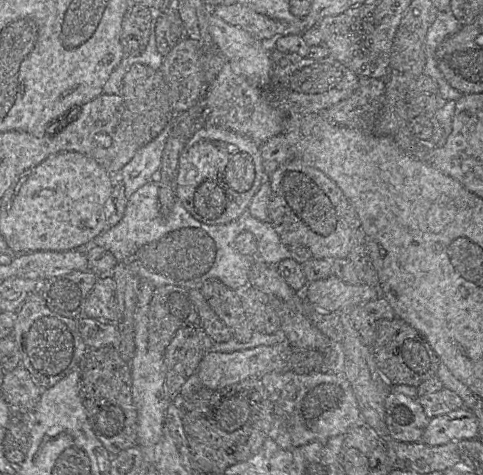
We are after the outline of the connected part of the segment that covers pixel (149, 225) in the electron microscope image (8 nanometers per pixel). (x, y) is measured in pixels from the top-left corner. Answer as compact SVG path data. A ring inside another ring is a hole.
M151 180L141 186L129 198L125 214L118 224L107 227L100 235L85 244L89 252L93 247L100 246L111 251L118 263L128 265L141 280L152 284L155 288L164 285L176 285L187 290L200 288L203 282L208 279L219 279L229 288L241 291L249 285L249 271L256 258L261 259L270 265L277 265L280 261L290 258L290 251L281 242L277 232L268 221L261 221L253 217L246 210L239 218L227 224L208 225L195 219L182 205L176 200L173 209L168 217L163 217L160 213L159 205L159 186L158 181ZM243 231L252 233L257 241L257 255L246 256L239 253L234 247L235 238Z

